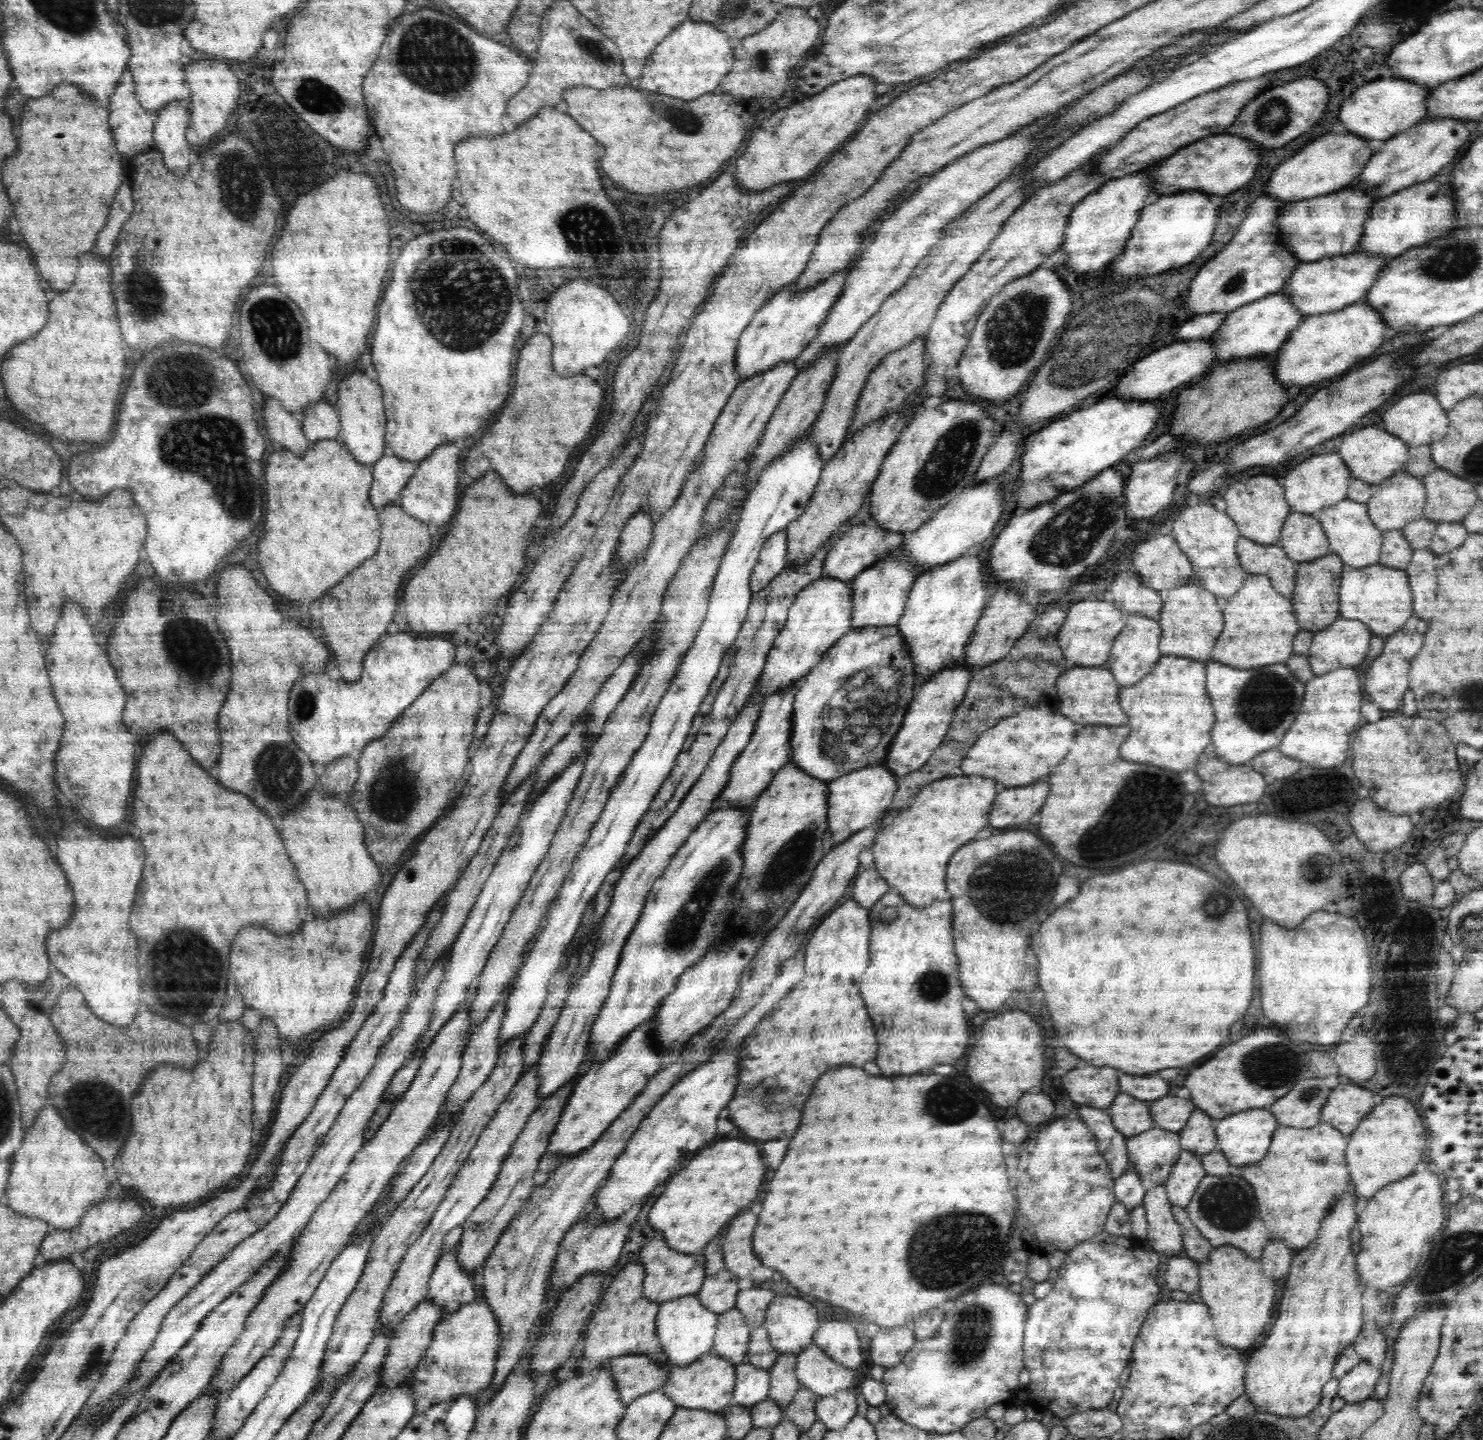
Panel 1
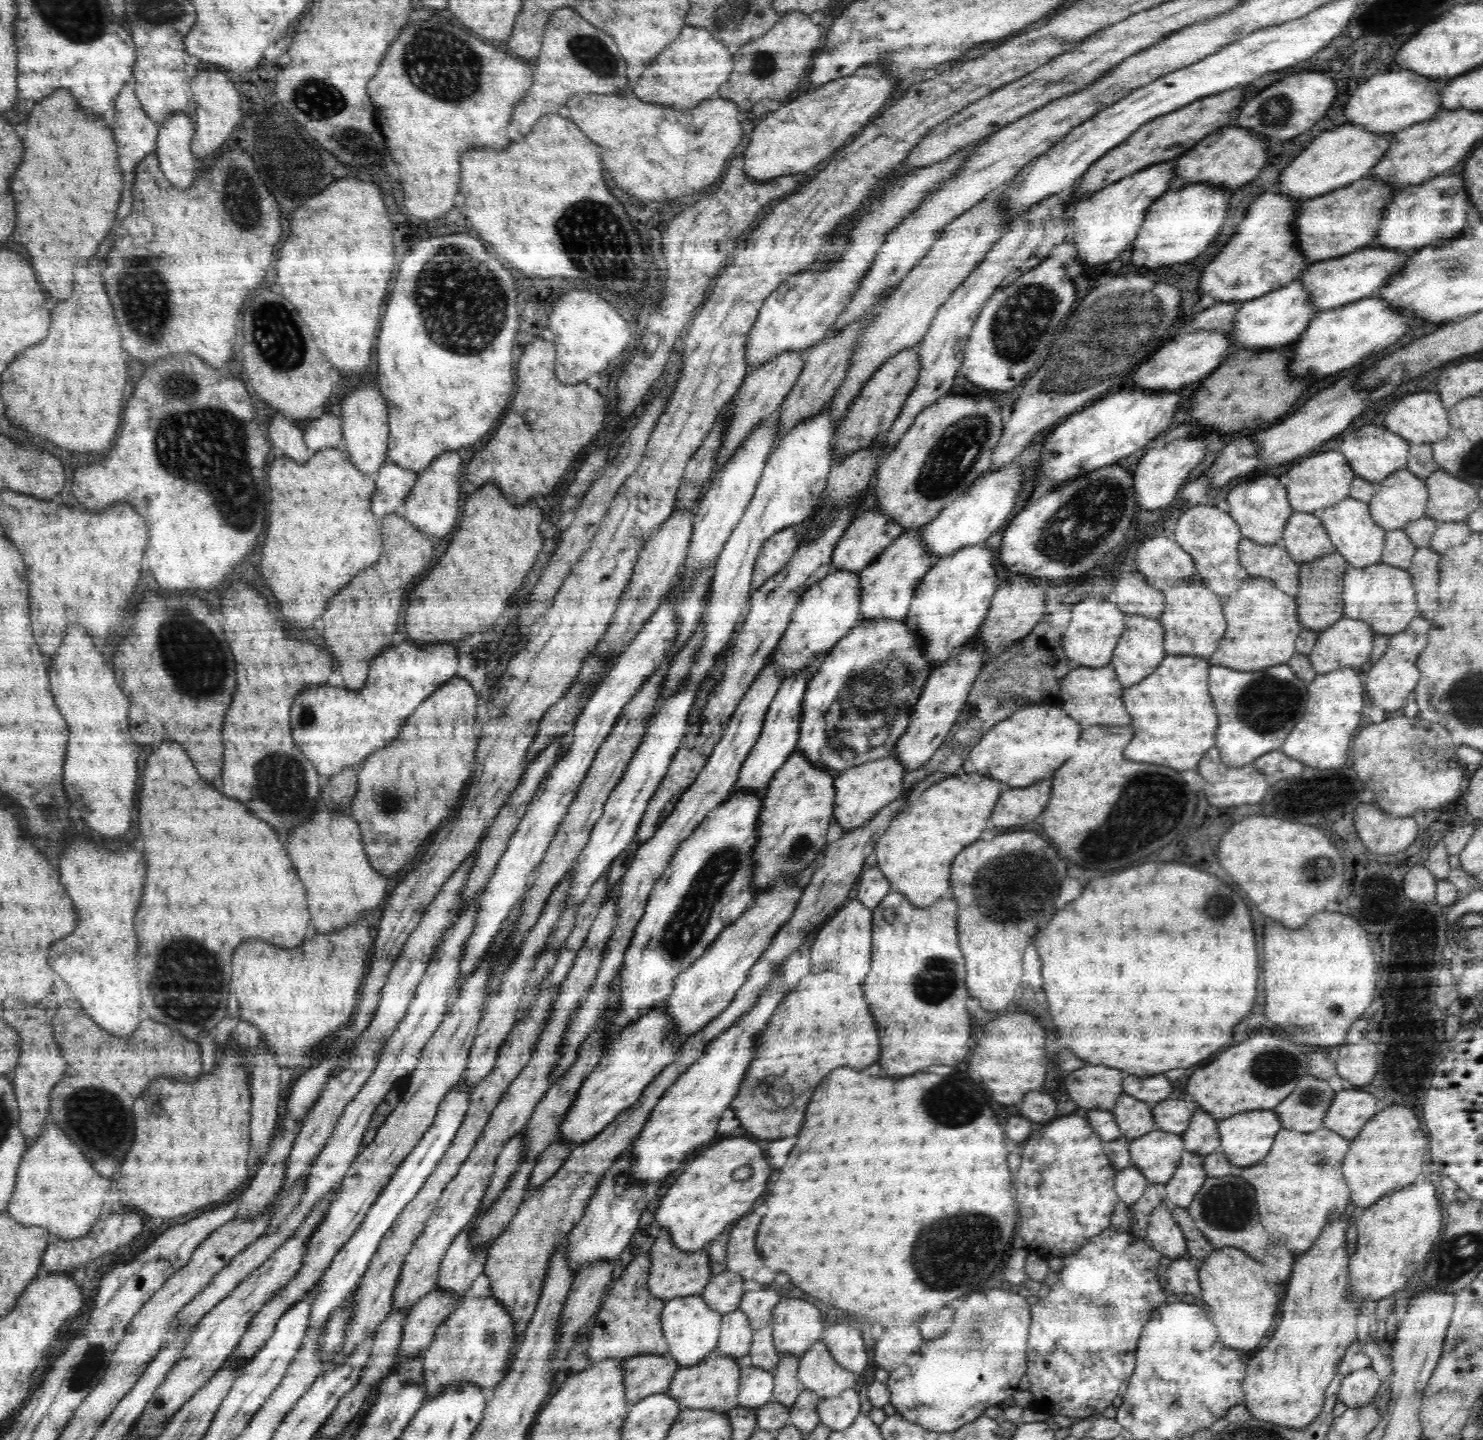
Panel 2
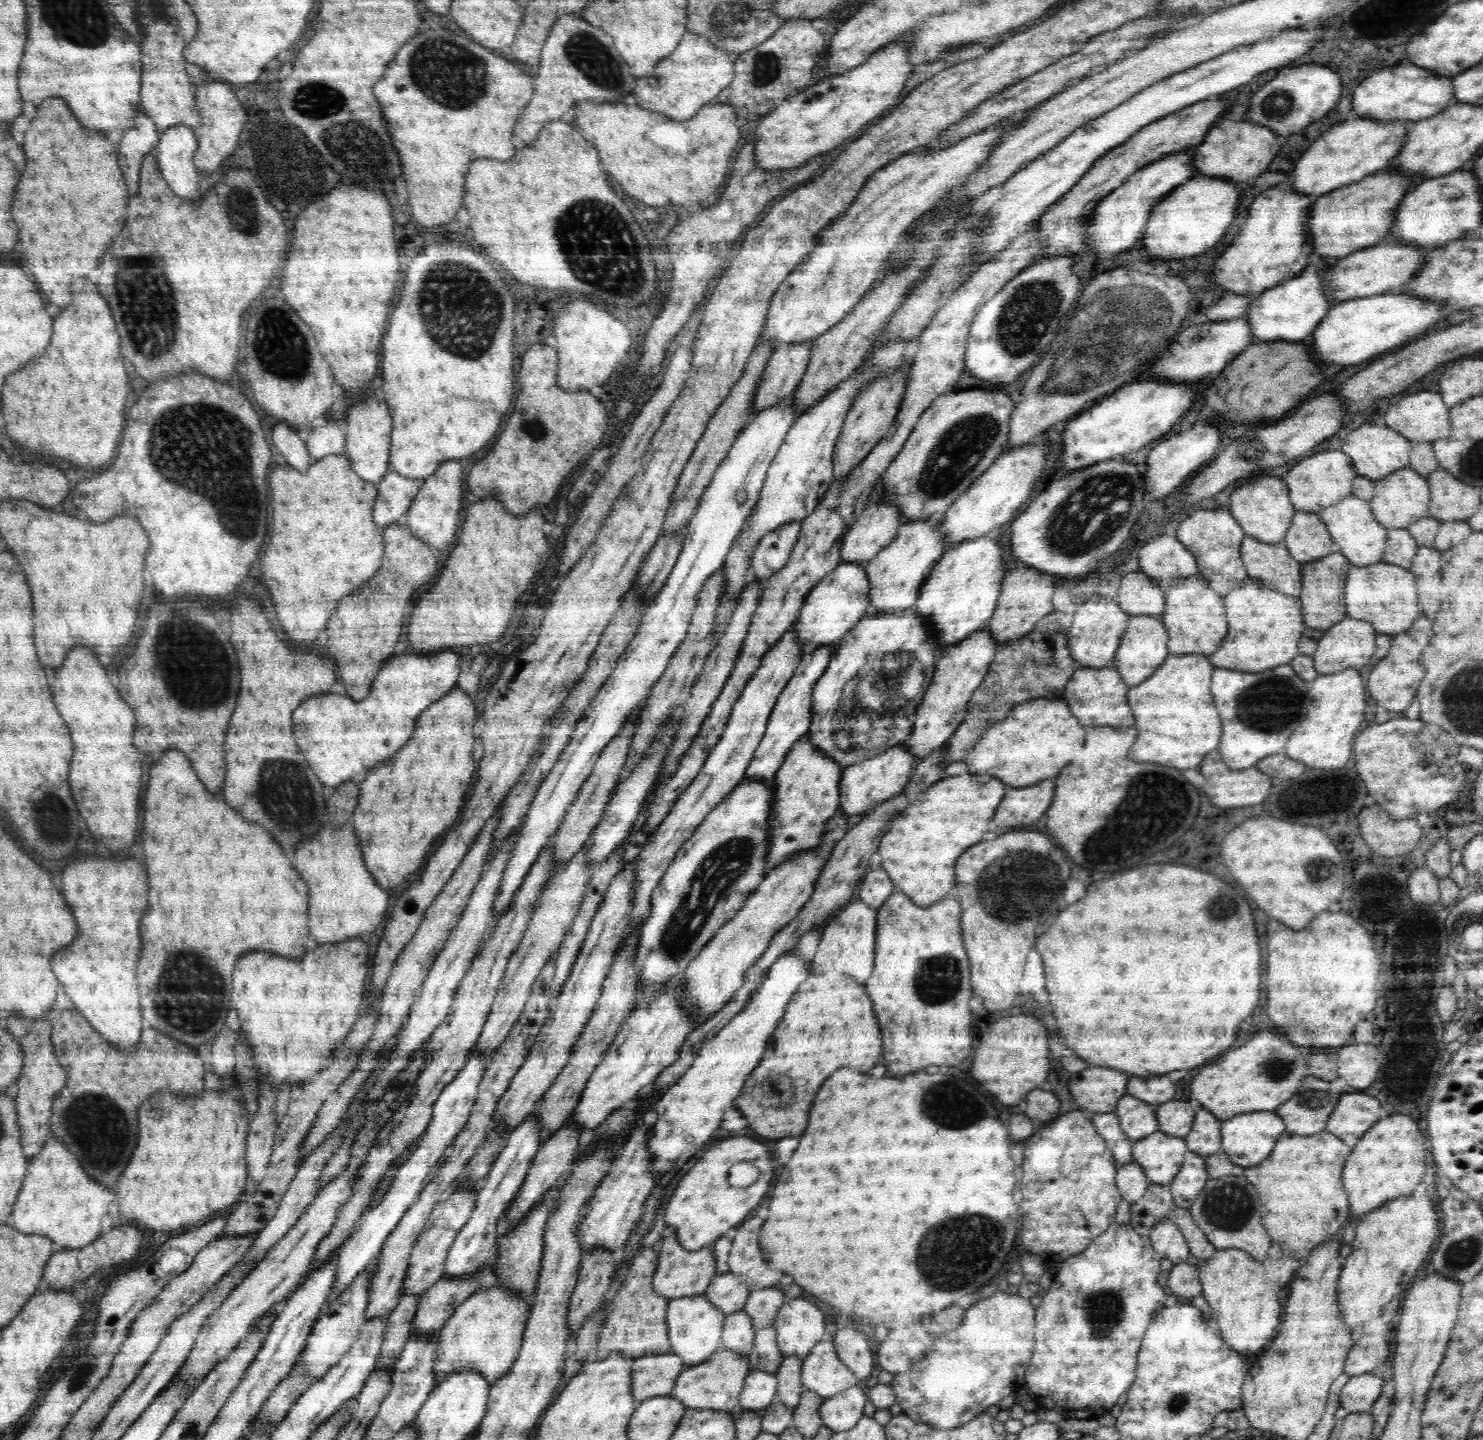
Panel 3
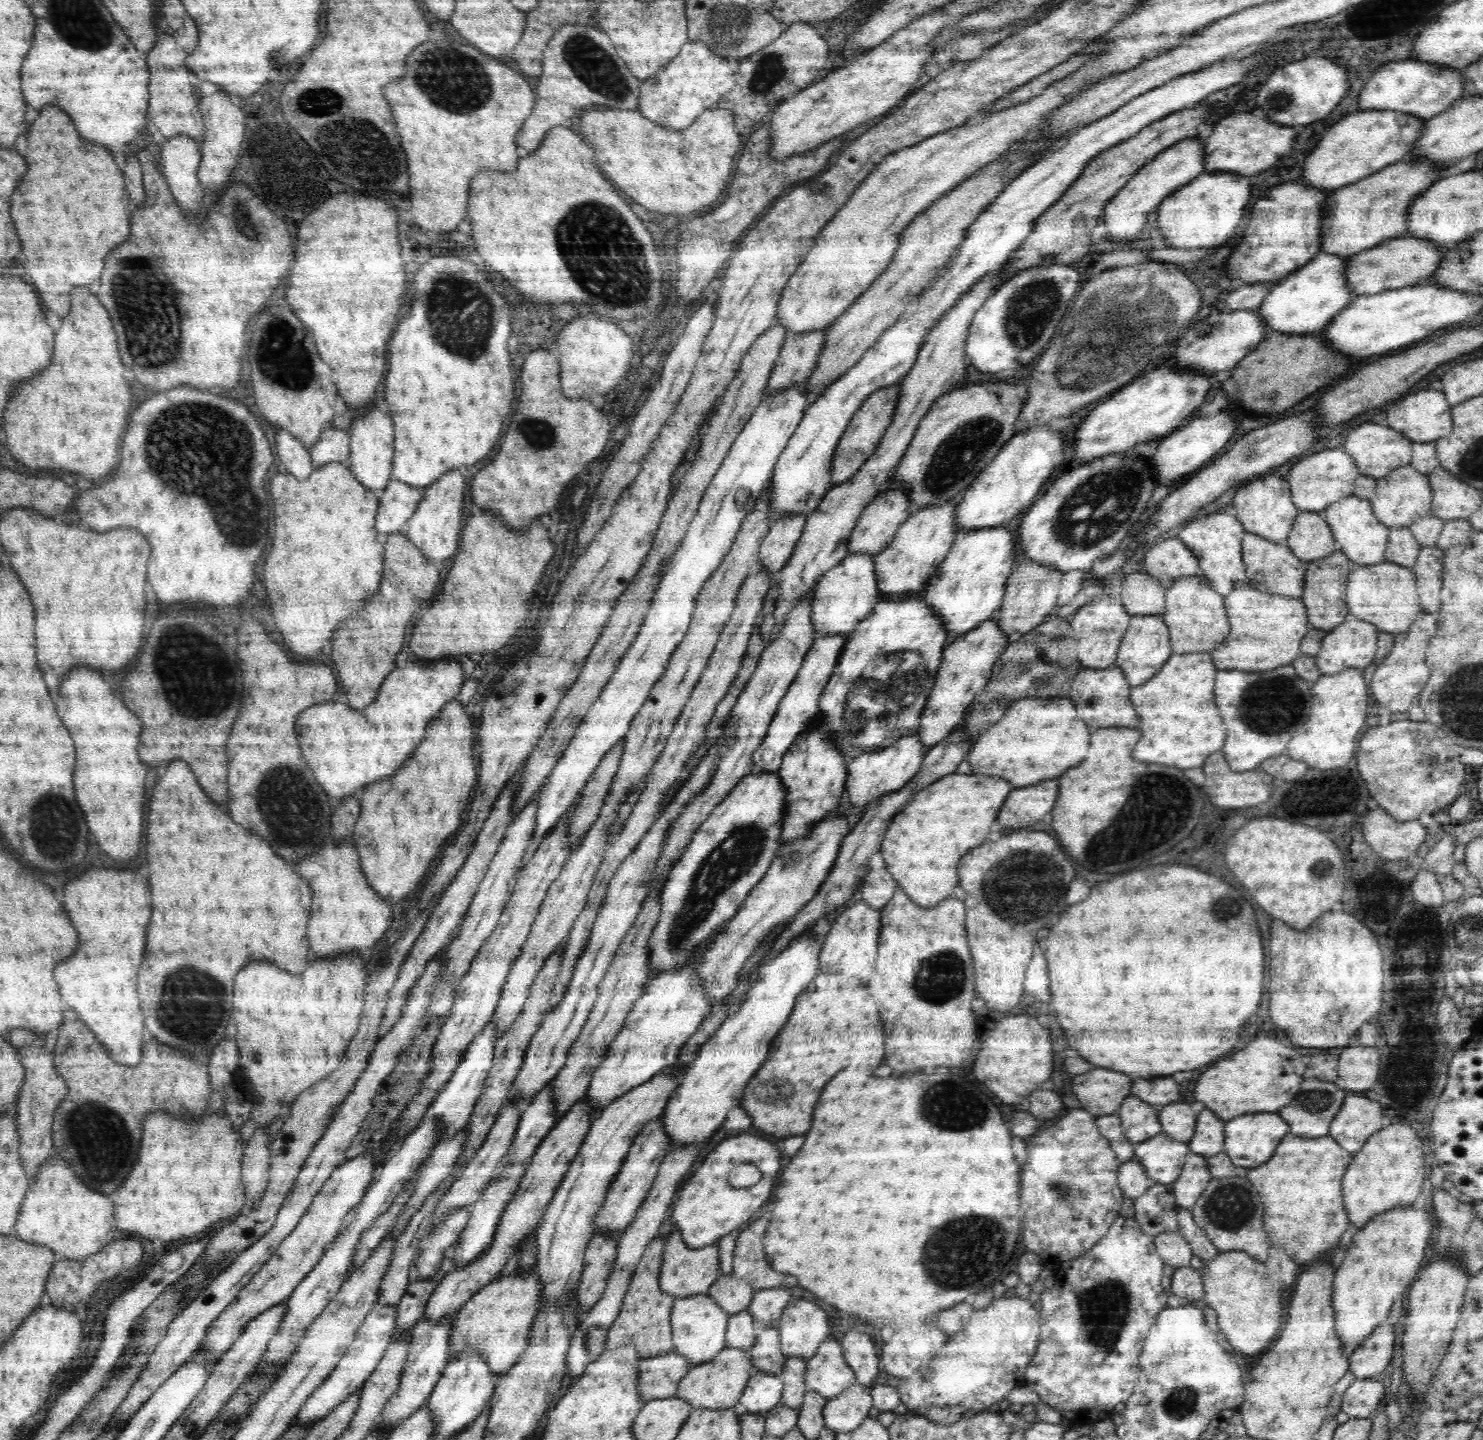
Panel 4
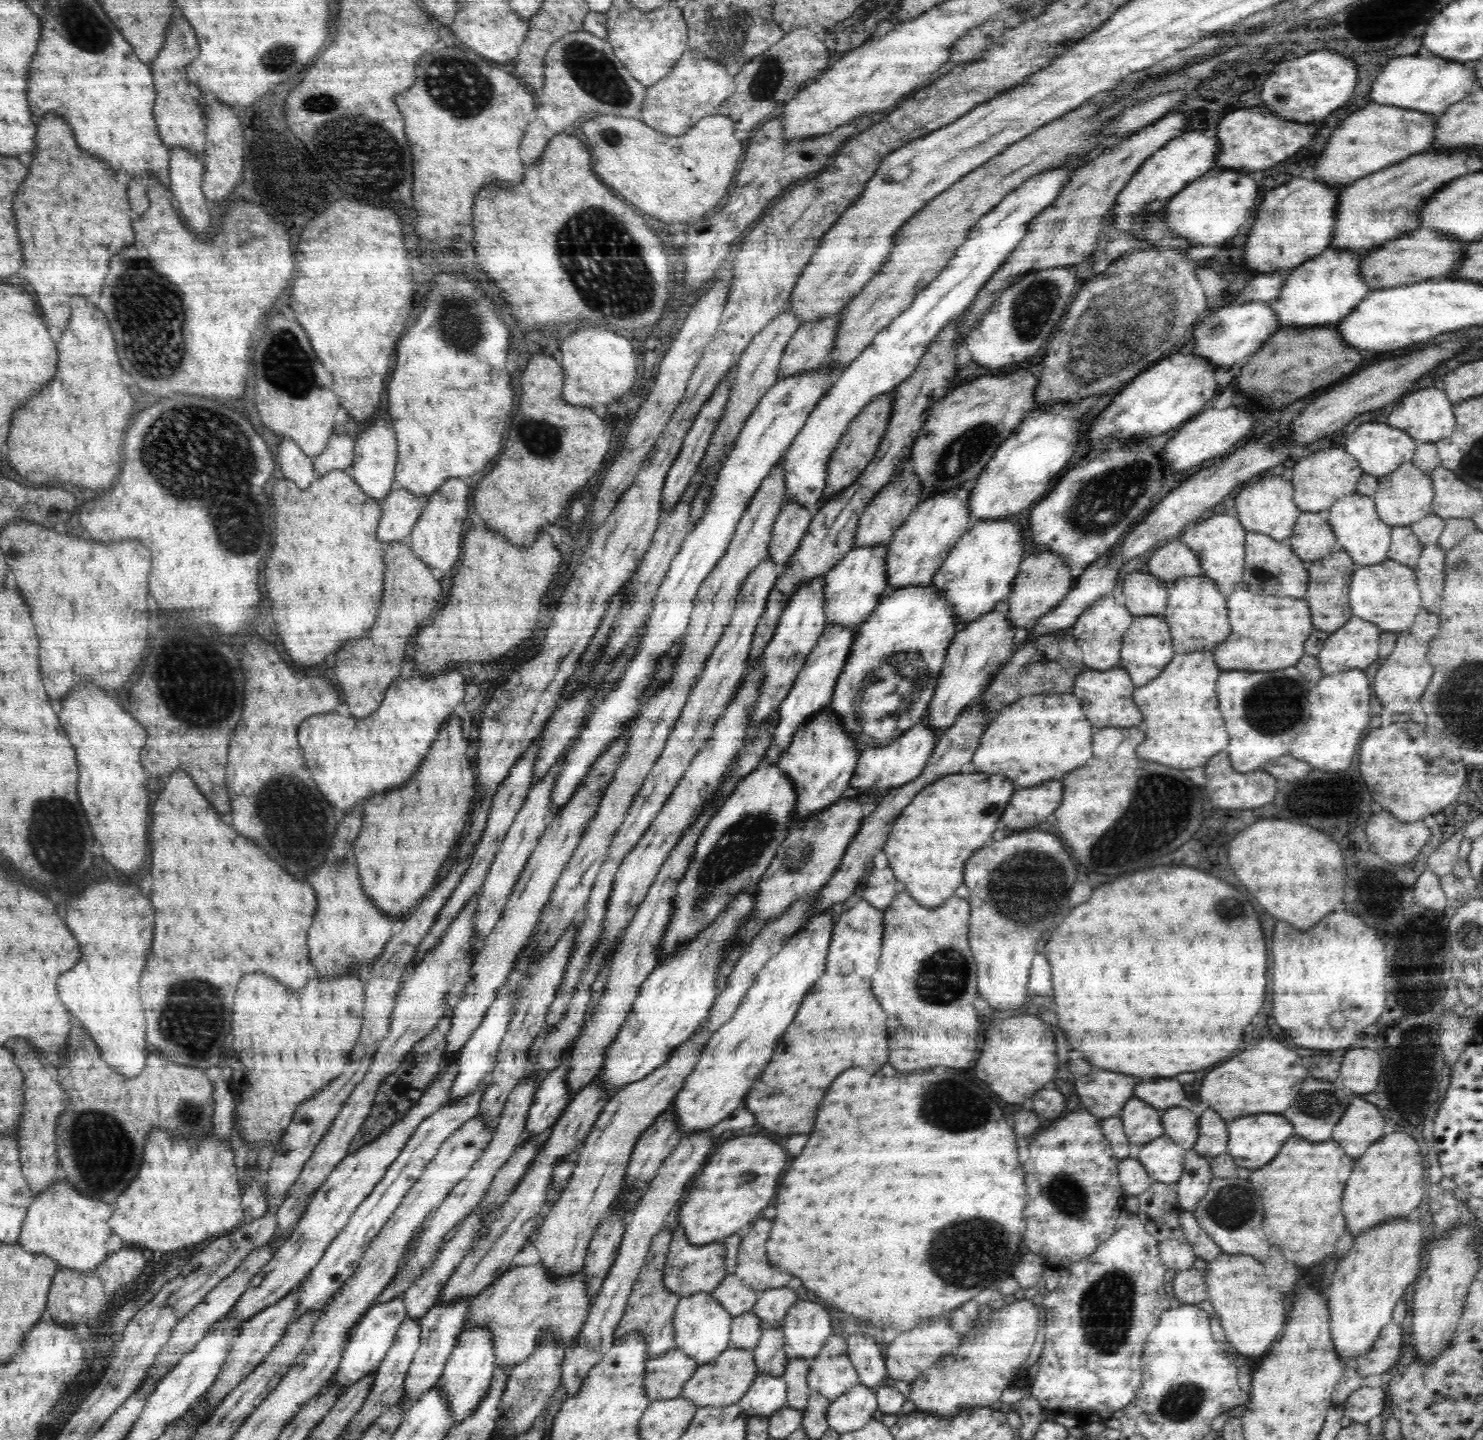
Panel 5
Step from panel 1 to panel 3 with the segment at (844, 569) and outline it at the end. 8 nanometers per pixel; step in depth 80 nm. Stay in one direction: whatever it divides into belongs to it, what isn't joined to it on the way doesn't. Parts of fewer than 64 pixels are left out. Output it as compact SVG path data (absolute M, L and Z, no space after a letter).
M884 497L879 503L870 503L851 524L840 546L842 562L868 564L886 548L904 523L900 507Z

